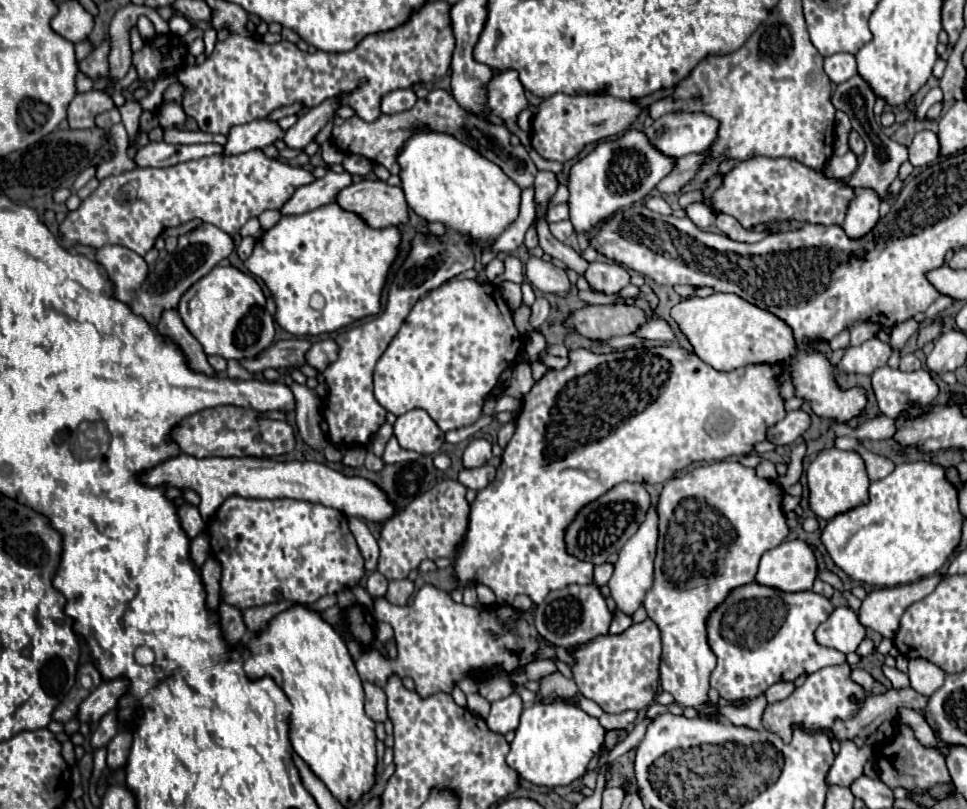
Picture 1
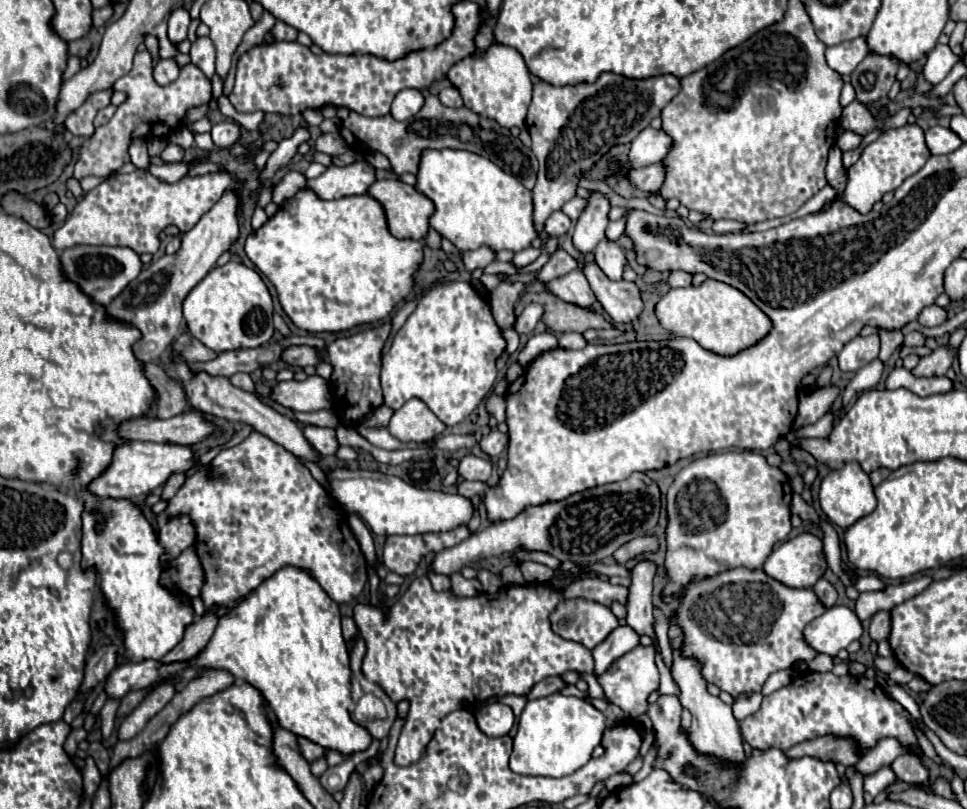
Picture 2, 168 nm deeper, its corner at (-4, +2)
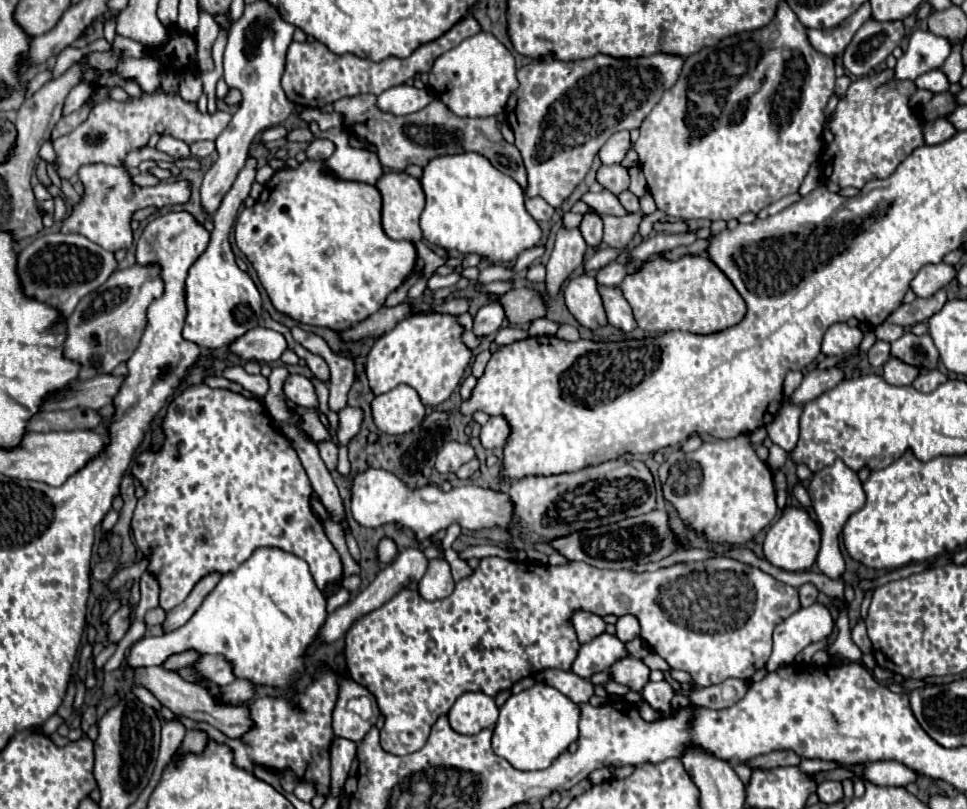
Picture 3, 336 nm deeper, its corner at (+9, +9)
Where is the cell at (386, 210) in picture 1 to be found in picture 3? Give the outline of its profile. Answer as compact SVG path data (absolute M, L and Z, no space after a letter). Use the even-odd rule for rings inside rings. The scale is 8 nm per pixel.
M387 172L377 182L383 196L383 230L393 240L421 240L419 216L425 208L421 182L405 172Z

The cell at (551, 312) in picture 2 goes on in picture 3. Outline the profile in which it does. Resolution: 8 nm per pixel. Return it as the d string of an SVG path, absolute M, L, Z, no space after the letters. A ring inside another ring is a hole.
M513 288L501 294L497 302L503 306L505 316L511 324L529 324L531 320L545 316L545 304L541 296L529 288L521 288L521 290Z

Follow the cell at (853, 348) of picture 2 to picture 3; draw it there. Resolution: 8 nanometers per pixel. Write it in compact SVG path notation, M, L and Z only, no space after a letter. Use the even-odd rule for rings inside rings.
M833 324L823 336L821 352L825 356L843 356L847 352L853 352L861 340L863 332L859 328L849 328L847 324Z

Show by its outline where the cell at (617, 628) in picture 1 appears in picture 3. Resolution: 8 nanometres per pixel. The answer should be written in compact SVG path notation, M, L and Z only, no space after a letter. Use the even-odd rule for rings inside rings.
M605 632L599 638L581 646L571 670L583 678L591 678L595 672L603 672L611 668L617 660L627 656L629 652L623 646L623 642Z

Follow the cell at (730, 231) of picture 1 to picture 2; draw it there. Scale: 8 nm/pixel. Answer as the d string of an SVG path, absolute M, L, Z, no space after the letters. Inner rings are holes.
M904 125L900 129L890 129L882 133L874 143L870 143L864 149L862 157L858 159L858 163L848 169L848 183L840 197L846 205L866 215L872 211L872 207L878 201L882 201L882 195L886 191L898 189L906 177L920 171L928 157L930 153L928 153L928 147L924 145L924 133L918 125Z

